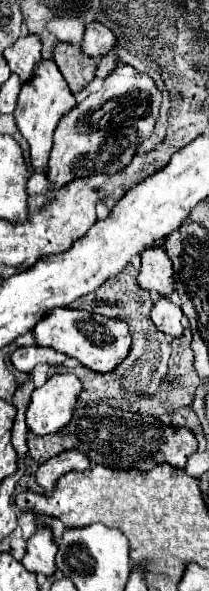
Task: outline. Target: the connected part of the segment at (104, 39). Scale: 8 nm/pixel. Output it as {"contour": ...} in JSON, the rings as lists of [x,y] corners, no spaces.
{"contour":[[[92,22],[86,26],[84,32],[84,40],[82,40],[82,54],[98,58],[110,52],[110,48],[114,46],[116,36],[100,22]]]}

